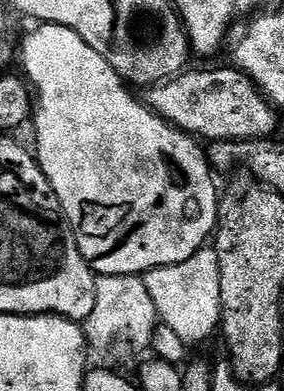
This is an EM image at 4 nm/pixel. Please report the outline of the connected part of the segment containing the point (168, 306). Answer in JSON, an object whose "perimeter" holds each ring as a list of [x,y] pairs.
{"perimeter":[[[202,248],[191,260],[177,266],[160,266],[144,274],[147,293],[155,304],[160,325],[171,328],[190,348],[218,333],[221,324],[219,256],[216,249]]]}

